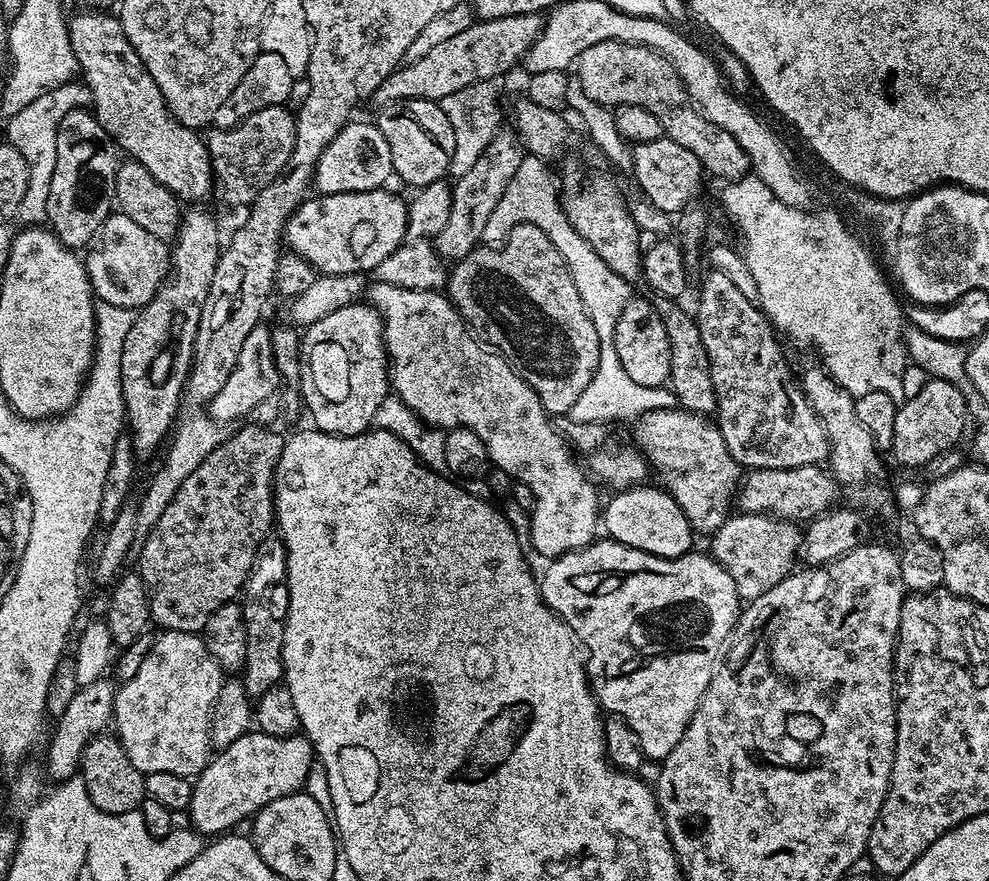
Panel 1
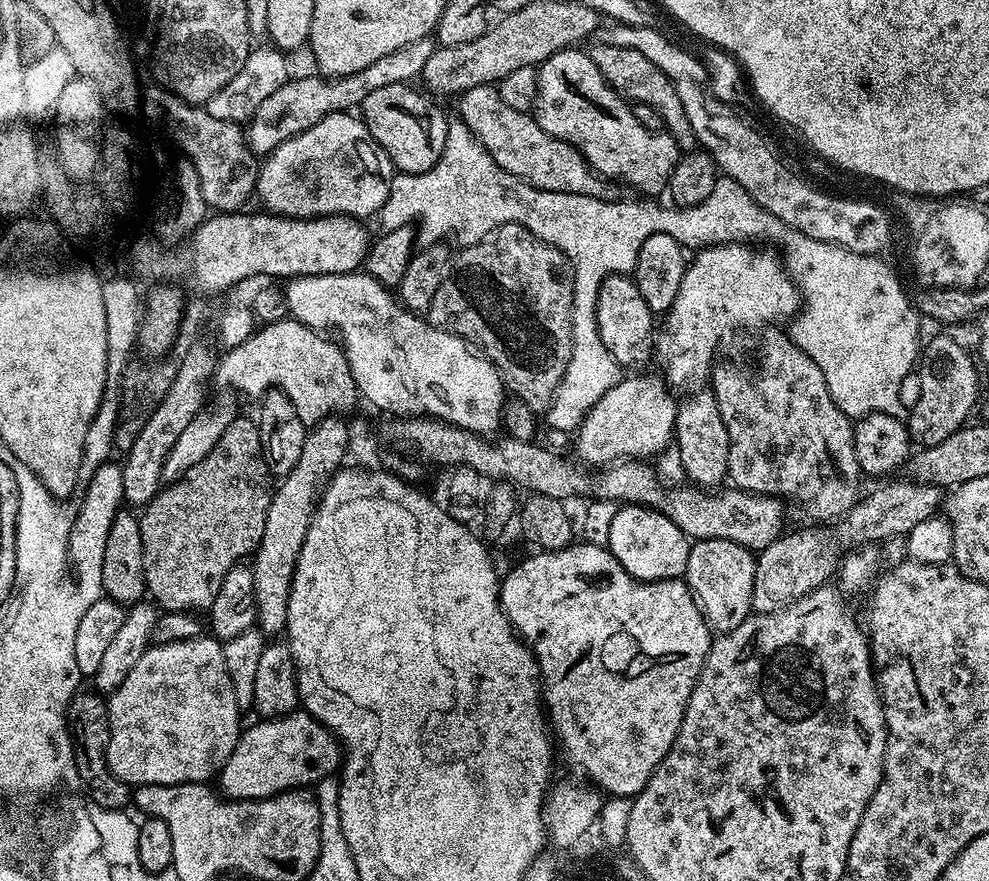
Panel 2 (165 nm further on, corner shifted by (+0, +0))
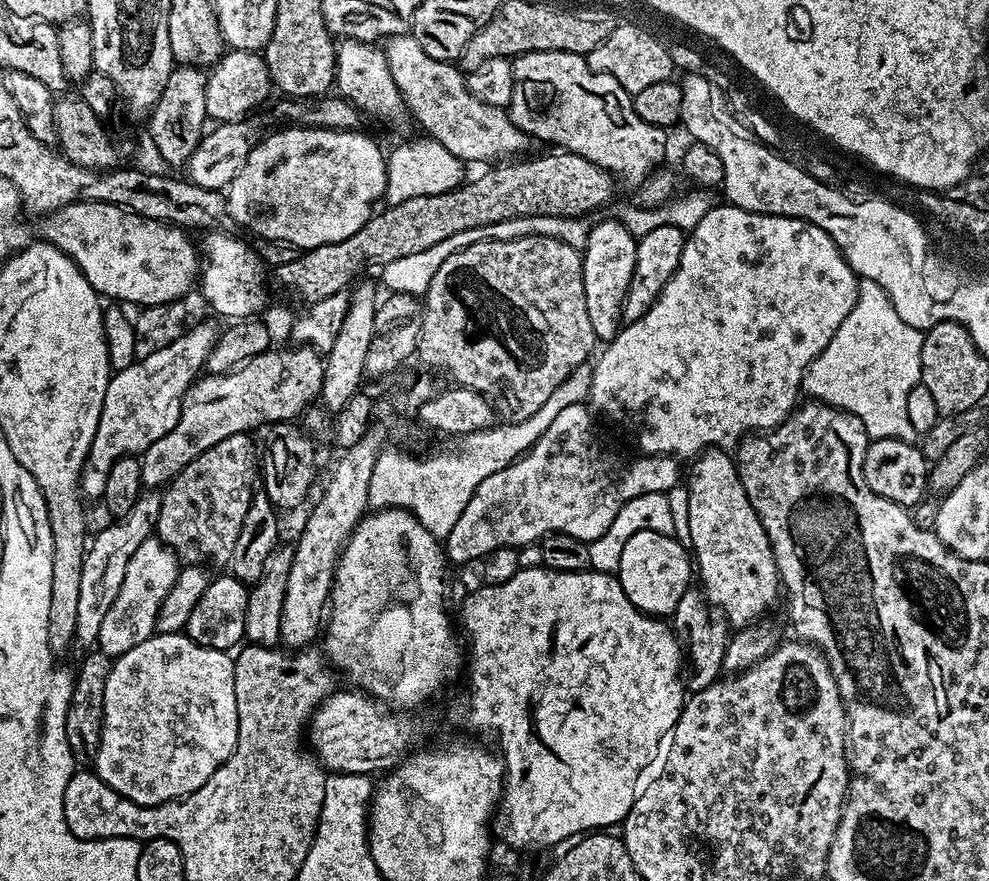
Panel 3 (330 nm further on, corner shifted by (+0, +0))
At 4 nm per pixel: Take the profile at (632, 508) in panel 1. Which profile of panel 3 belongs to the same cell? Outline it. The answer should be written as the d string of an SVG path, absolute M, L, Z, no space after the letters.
M642 529L634 533L623 547L618 579L626 598L634 602L638 610L657 618L671 617L676 611L682 594L694 580L694 564L689 549L679 543L675 535L655 533Z

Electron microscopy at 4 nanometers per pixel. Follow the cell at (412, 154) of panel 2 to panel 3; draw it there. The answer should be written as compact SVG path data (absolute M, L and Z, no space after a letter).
M341 39L339 41L336 49L334 88L365 117L373 116L376 120L396 124L403 116L409 115L398 86L394 86L394 74L390 74L390 64L386 62L383 47L377 46L375 43L365 40Z

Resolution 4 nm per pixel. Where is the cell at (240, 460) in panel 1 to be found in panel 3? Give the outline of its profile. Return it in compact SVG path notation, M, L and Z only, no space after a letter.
M247 432L222 438L218 446L210 446L190 466L182 469L172 483L162 492L162 510L156 523L155 535L176 555L176 559L188 566L204 566L207 560L227 565L234 554L234 542L242 530L242 518L250 510L250 502L258 491L258 481L262 476L262 452L256 449L253 437Z

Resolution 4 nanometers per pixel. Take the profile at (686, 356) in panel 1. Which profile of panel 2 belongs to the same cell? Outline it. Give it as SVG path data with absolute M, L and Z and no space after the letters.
M711 390L696 392L685 404L681 403L677 407L674 446L680 450L678 463L685 467L687 479L693 485L705 490L716 490L729 479L730 438L726 434L726 422L722 422L722 414L718 410L716 396Z

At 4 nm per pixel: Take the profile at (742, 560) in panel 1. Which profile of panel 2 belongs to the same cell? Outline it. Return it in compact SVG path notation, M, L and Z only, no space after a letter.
M714 538L692 544L683 579L691 589L709 628L716 634L732 632L753 615L752 595L756 590L756 556L733 540Z

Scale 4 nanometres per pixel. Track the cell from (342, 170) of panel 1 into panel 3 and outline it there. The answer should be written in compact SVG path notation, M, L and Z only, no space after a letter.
M284 126L281 132L276 132L273 136L265 135L260 143L254 146L254 150L250 150L250 154L246 158L244 165L238 174L234 174L234 178L228 183L226 195L228 197L228 209L234 218L236 224L254 235L260 236L261 241L277 240L283 244L293 244L298 250L307 250L309 248L317 248L318 246L326 246L330 242L342 242L346 238L350 238L354 234L358 234L358 230L362 230L362 226L366 226L366 222L374 214L376 203L384 200L384 191L386 190L386 182L388 181L388 161L386 159L385 149L380 149L370 137L364 133L364 130L330 130L329 128L305 128L303 126Z

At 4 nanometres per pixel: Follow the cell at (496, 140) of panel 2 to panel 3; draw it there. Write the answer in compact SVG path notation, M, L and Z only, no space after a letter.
M405 34L402 36L393 36L383 45L384 53L386 54L386 62L390 64L390 74L394 74L394 86L398 86L398 90L402 94L404 99L404 105L408 108L411 119L416 119L422 127L425 128L427 135L431 139L437 140L442 146L446 146L446 150L450 150L450 154L454 154L459 160L465 162L471 162L471 160L492 160L488 162L504 162L509 158L519 157L521 154L519 152L524 152L528 148L528 143L530 143L530 137L528 133L523 132L512 122L511 116L508 115L507 111L498 106L488 105L484 101L480 101L478 97L475 97L474 94L468 88L468 81L466 79L465 73L461 71L459 67L453 61L450 60L439 60L438 58L430 58L430 54L426 54L426 50L422 50L422 46L418 46L418 38L414 38L411 34Z

